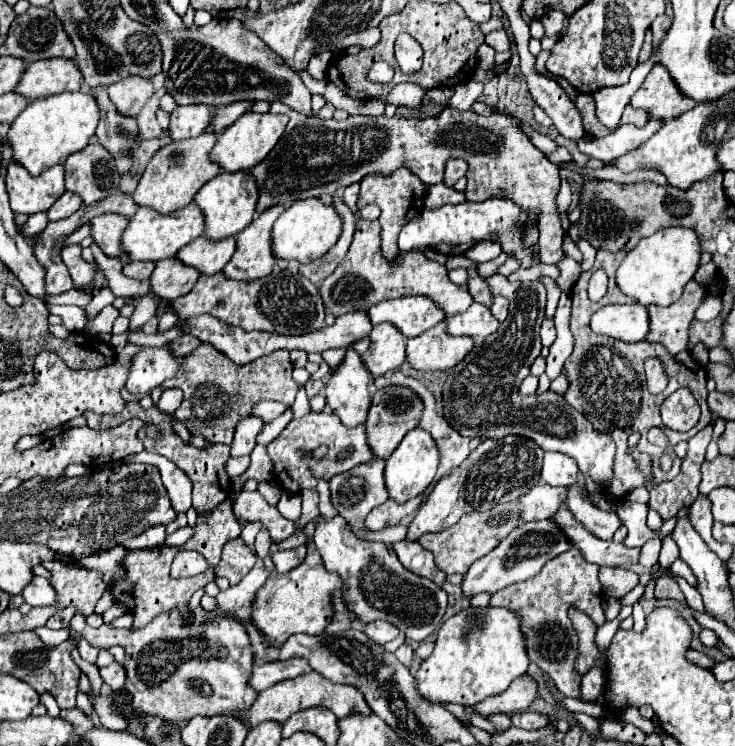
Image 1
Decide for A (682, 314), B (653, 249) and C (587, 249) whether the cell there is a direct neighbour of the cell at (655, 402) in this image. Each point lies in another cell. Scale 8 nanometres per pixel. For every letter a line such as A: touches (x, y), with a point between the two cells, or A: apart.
A: touches (665, 349)
B: touches (615, 279)
C: touches (593, 264)

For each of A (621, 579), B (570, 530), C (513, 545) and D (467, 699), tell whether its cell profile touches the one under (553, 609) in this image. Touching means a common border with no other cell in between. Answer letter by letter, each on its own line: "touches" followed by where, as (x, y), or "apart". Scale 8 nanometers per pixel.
A: touches (600, 582)
B: touches (584, 557)
C: touches (534, 575)
D: touches (519, 625)

